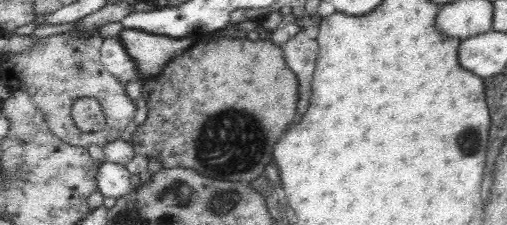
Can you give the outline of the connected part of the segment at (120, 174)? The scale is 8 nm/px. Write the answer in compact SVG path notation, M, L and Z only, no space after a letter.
M105 161L96 174L98 190L101 192L103 199L113 197L113 199L118 200L120 197L127 195L133 188L129 184L129 179L131 179L131 174L126 167L109 161Z

